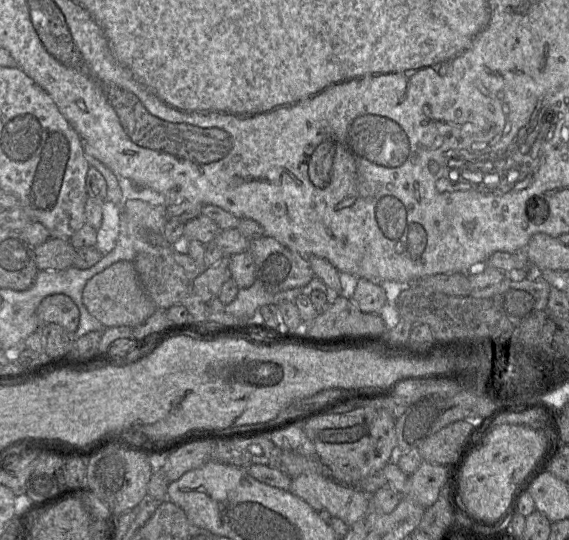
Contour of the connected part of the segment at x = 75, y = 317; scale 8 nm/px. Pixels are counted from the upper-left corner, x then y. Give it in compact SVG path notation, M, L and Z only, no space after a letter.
M51 294L45 297L37 308L39 330L42 325L55 323L73 334L79 323L79 309L65 294Z

